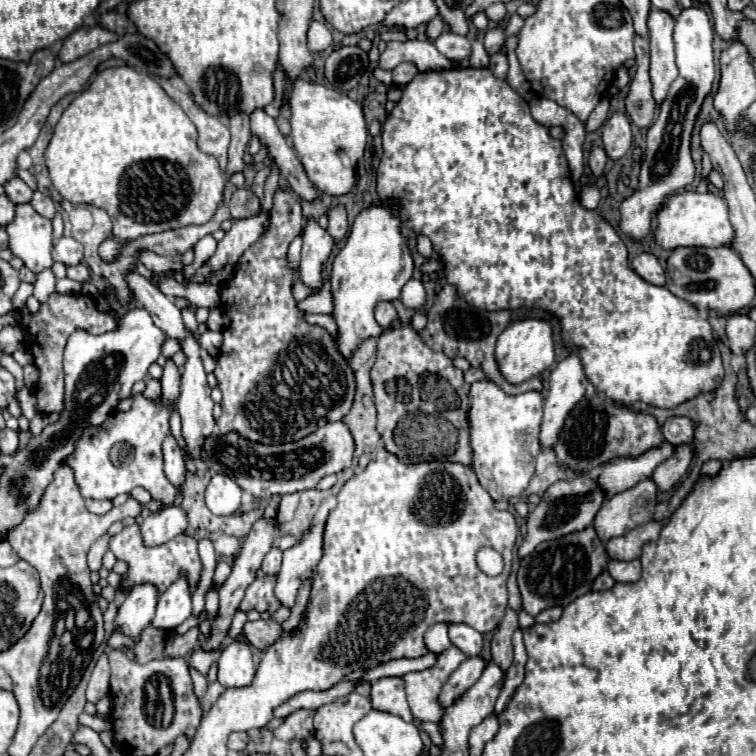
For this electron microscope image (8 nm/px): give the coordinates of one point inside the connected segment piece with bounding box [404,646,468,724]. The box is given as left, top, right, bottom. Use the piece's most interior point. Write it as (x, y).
(422, 688)

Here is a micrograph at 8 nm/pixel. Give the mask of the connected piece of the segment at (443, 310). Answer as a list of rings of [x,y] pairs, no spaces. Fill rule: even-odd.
[[[446,284],[438,294],[436,294],[436,300],[432,304],[432,308],[428,310],[428,324],[426,328],[420,332],[422,340],[432,346],[432,350],[436,352],[444,352],[446,356],[450,358],[456,358],[456,356],[464,356],[472,366],[478,366],[486,372],[486,376],[496,382],[506,394],[520,394],[520,392],[526,392],[526,390],[542,390],[542,382],[540,378],[530,378],[526,382],[520,382],[520,384],[510,384],[500,368],[498,368],[498,362],[496,362],[496,356],[494,356],[494,346],[496,346],[496,340],[498,336],[502,334],[502,330],[510,324],[510,310],[506,312],[484,312],[484,310],[478,310],[474,306],[470,306],[458,292],[456,288],[452,288],[452,284]]]

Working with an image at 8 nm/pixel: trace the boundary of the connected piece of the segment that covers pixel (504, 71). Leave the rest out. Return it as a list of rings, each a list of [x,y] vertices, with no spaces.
[[[494,54],[490,56],[490,70],[496,78],[506,78],[508,76],[508,60],[504,54]]]

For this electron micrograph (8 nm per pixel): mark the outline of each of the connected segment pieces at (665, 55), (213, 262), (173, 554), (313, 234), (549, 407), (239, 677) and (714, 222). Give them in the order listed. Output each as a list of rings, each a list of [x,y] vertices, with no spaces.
[[[652,10],[648,18],[648,28],[650,28],[650,56],[652,56],[650,62],[652,96],[660,106],[668,96],[670,84],[678,76],[678,68],[674,62],[674,40],[672,40],[674,20],[666,12]]]
[[[260,210],[258,214],[254,214],[250,218],[234,220],[232,228],[218,242],[218,250],[214,252],[214,256],[196,270],[194,280],[206,282],[210,272],[224,268],[226,264],[236,264],[238,258],[264,234],[268,220],[270,220],[270,212],[266,212],[266,210]]]
[[[132,524],[110,538],[110,550],[118,560],[128,564],[128,570],[126,574],[122,574],[120,580],[120,590],[124,592],[130,592],[130,588],[134,588],[136,584],[156,584],[156,590],[164,592],[164,588],[174,584],[174,580],[178,580],[182,572],[188,576],[188,584],[192,584],[192,594],[196,592],[196,586],[202,576],[202,560],[198,556],[196,540],[192,540],[188,534],[180,534],[160,546],[146,546],[140,536],[140,526]]]
[[[314,218],[306,220],[304,232],[304,246],[302,246],[302,260],[300,260],[300,278],[310,288],[322,288],[322,264],[330,258],[334,240],[328,236],[324,228]]]
[[[572,352],[556,368],[550,372],[550,390],[544,400],[544,420],[540,432],[540,444],[544,450],[550,450],[558,440],[558,432],[568,416],[568,412],[576,406],[576,402],[584,396],[588,378],[584,374],[580,358]]]
[[[232,640],[218,658],[218,682],[226,688],[248,686],[254,680],[252,652],[246,642]]]
[[[678,192],[668,202],[664,208],[658,212],[658,228],[656,228],[656,242],[666,248],[674,250],[678,246],[706,246],[706,248],[718,248],[718,246],[728,246],[732,248],[734,240],[734,228],[730,224],[730,214],[728,214],[728,204],[722,194],[712,194],[712,192]]]

